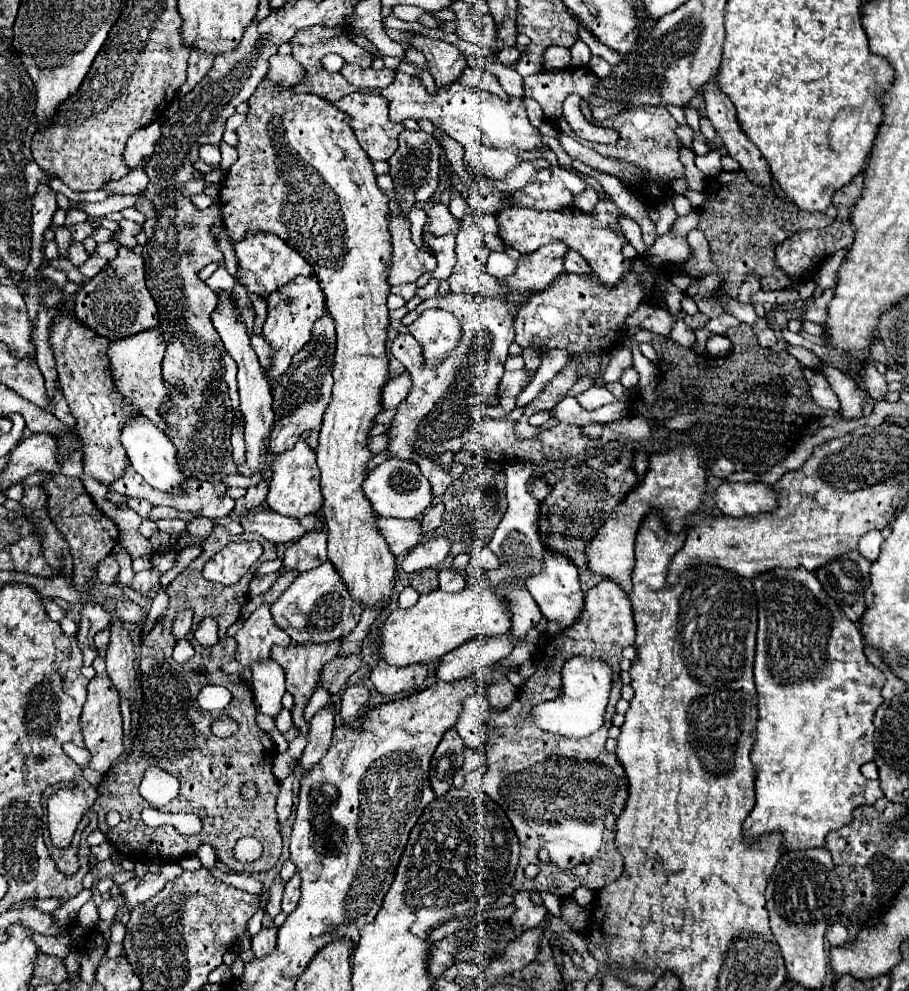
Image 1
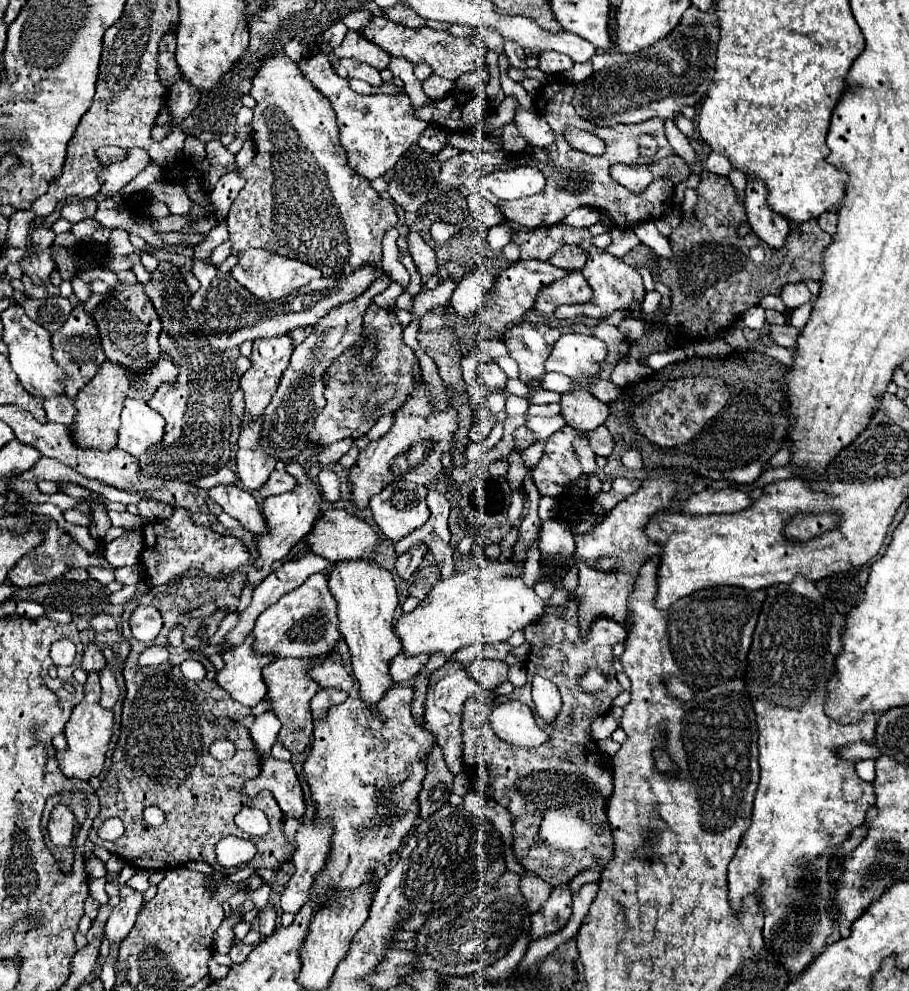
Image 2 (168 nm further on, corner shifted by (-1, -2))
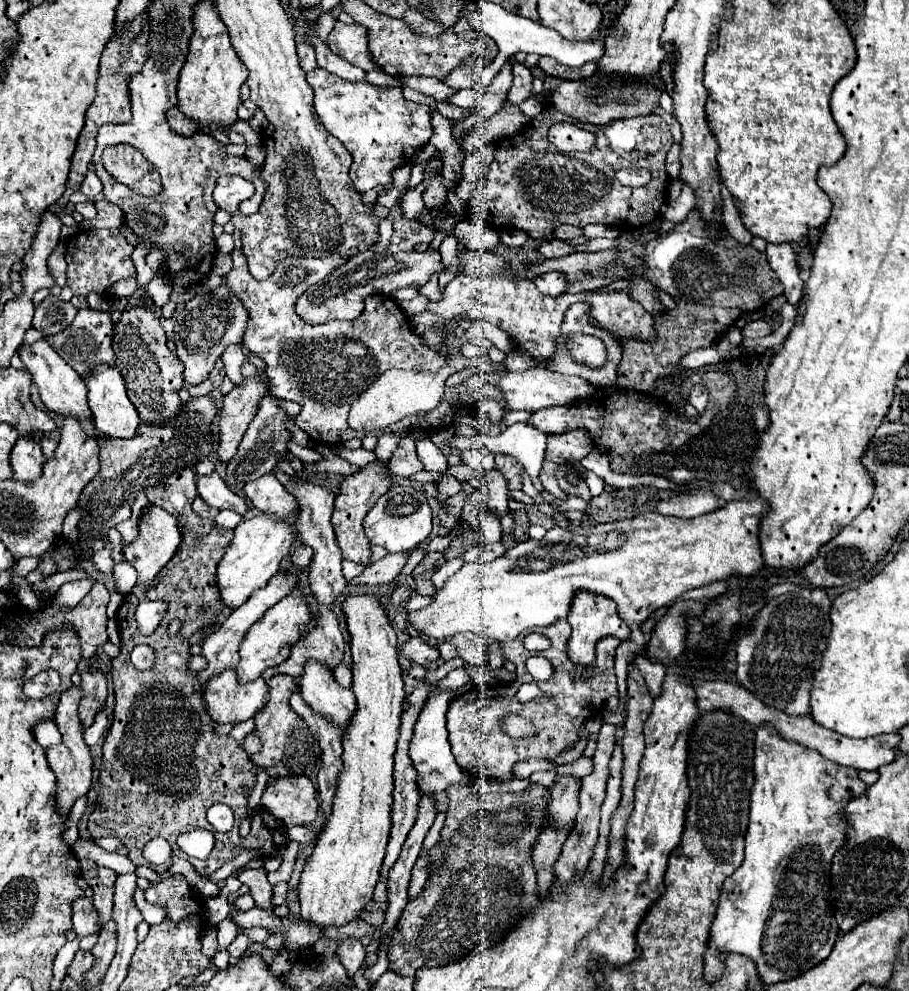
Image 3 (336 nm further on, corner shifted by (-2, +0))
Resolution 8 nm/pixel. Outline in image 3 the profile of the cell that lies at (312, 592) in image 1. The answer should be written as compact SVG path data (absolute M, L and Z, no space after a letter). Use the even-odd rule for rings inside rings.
M293 590L289 596L279 600L273 608L269 608L265 612L265 616L261 616L245 632L245 636L241 640L241 646L239 646L239 658L241 660L239 660L237 668L235 668L239 684L253 682L253 680L257 680L263 674L263 670L285 662L289 658L291 646L301 638L301 628L305 628L305 624L309 620L311 620L309 606L307 606L307 602L305 602L305 598L301 596L299 590Z

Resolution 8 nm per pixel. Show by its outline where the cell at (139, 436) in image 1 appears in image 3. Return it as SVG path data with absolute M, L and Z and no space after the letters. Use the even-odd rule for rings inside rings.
M97 364L89 370L89 374L83 378L87 388L89 388L89 408L93 412L93 420L97 424L97 430L103 432L109 438L129 438L139 426L139 416L137 410L133 408L131 400L127 398L125 392L125 382L121 378L121 372L117 366L109 364Z

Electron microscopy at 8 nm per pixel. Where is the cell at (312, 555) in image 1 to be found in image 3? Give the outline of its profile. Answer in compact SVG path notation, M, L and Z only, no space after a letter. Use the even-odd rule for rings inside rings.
M277 572L277 576L273 576L273 580L269 580L269 584L261 590L257 590L245 606L237 608L235 612L231 612L231 616L215 630L211 632L205 642L203 642L203 650L201 650L201 656L207 660L207 668L197 672L197 680L201 682L201 686L205 686L213 676L221 674L223 670L233 670L237 666L237 654L239 654L239 642L241 642L241 636L251 628L251 624L255 624L271 606L275 606L283 596L287 596L293 586L297 582L297 576L295 574L283 574L283 572Z

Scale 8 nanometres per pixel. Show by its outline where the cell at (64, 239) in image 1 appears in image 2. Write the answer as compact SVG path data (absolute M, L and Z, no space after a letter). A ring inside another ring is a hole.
M72 274L70 282L72 282L72 288L74 288L74 294L76 294L80 300L88 300L88 298L90 298L90 290L88 290L86 282L84 282L82 278L78 278L78 274Z

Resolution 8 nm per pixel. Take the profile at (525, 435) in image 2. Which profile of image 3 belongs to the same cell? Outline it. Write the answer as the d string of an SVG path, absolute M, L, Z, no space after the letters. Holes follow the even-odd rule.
M495 454L495 468L499 472L503 472L505 478L509 480L509 490L521 490L519 476L521 476L523 466L515 458L505 456L505 454Z

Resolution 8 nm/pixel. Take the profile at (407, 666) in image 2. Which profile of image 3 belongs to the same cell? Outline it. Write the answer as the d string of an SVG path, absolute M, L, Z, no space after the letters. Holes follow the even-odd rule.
M411 636L403 646L401 652L407 660L413 660L417 664L429 664L435 662L439 658L439 650L429 646L425 640L421 640L419 636Z

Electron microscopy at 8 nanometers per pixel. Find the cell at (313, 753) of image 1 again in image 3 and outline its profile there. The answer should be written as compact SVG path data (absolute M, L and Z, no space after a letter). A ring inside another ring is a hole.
M339 664L337 668L333 668L333 674L335 674L335 680L337 680L341 686L345 686L345 688L351 686L351 668L349 668L349 666Z

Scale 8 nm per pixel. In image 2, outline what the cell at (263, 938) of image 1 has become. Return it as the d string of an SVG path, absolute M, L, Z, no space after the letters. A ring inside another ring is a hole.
M268 904L266 910L260 912L260 934L264 938L268 938L274 934L274 930L276 930L276 912L274 912L272 904Z

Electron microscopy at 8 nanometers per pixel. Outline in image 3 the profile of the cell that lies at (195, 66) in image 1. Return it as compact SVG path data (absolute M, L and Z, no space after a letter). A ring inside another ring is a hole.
M171 108L167 112L167 122L169 122L171 130L177 132L177 134L181 134L181 136L193 136L197 132L195 122L189 122L189 118L183 118L177 108Z

